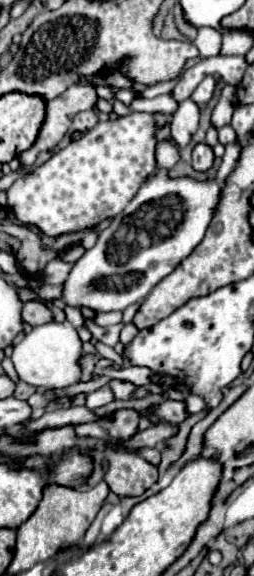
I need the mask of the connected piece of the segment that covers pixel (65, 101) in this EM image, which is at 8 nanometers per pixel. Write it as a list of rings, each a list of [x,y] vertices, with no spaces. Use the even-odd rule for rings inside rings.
[[[75,84],[67,88],[63,94],[59,94],[55,100],[49,100],[45,108],[45,122],[39,130],[35,144],[17,156],[21,166],[31,170],[37,154],[53,148],[59,140],[63,140],[71,126],[71,118],[81,110],[95,108],[95,102],[97,102],[95,88],[81,84]]]

